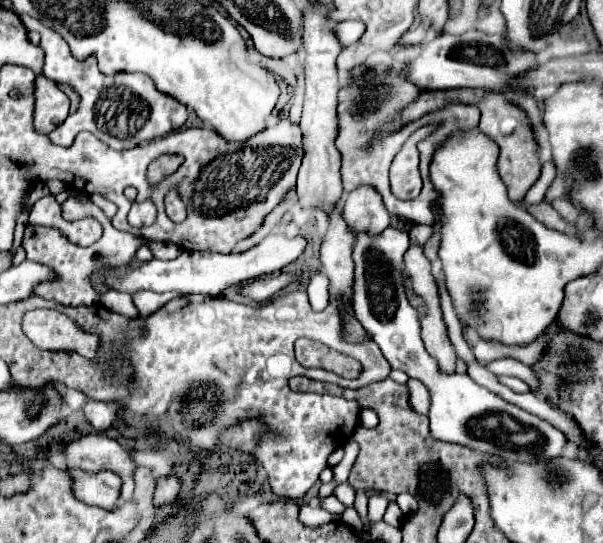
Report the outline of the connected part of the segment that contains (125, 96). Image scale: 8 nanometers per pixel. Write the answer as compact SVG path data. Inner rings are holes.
M20 16L20 20L26 28L32 28L42 36L40 48L46 52L44 76L52 78L58 84L70 84L74 88L74 92L80 96L78 110L74 114L70 114L66 118L66 122L50 134L50 140L54 144L70 146L78 132L88 130L98 140L102 140L106 146L110 146L114 150L128 150L142 142L162 138L168 132L178 130L186 122L188 108L184 104L178 104L178 100L158 92L154 88L154 82L150 78L146 78L144 74L122 72L122 74L106 76L98 70L94 58L88 58L84 62L76 60L70 54L66 40L58 32L50 30L48 26L42 26L32 16Z

